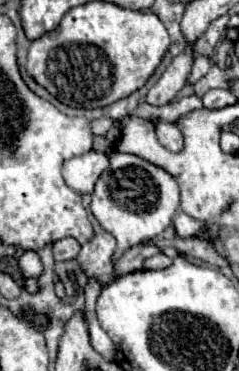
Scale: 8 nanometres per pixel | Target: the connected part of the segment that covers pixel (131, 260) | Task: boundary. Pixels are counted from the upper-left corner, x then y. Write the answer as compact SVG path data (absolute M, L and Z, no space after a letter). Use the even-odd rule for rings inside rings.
M136 245L125 251L125 255L115 263L115 273L118 276L143 269L143 262L148 257L152 257L161 252L155 245ZM148 253L148 255L147 255Z

